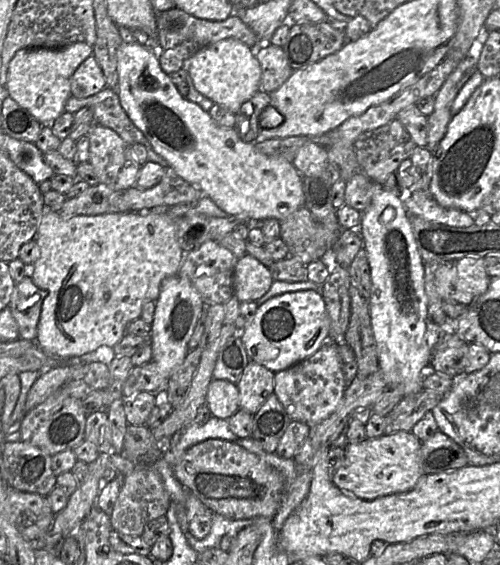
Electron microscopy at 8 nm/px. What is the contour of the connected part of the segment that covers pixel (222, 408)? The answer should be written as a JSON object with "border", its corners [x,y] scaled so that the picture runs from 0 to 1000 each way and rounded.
{"border":[[[426,671],[418,681],[412,712],[426,736],[458,742],[478,724],[478,688],[456,673]]]}

